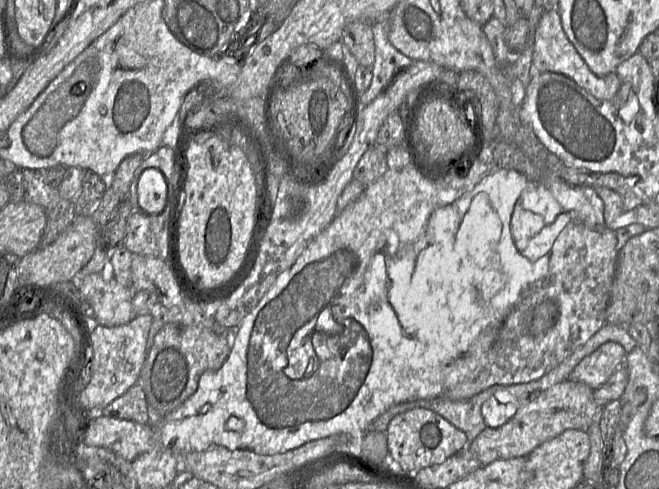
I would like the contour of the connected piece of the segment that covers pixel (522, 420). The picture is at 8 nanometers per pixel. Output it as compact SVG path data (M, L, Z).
M565 380L558 383L549 390L545 390L535 396L532 400L520 406L514 416L505 424L499 427L487 427L473 440L467 444L467 449L477 458L482 465L487 465L500 460L509 460L513 458L526 457L536 447L542 443L562 434L566 430L584 430L587 431L594 425L599 418L600 407L593 397L594 390L584 384Z

